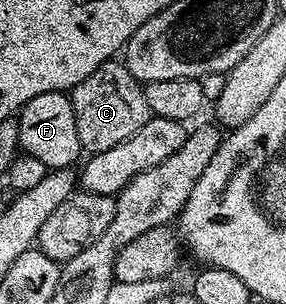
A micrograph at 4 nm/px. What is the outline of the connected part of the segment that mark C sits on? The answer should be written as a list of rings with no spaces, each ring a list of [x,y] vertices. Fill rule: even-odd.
[[[110,60],[95,68],[87,80],[83,80],[71,91],[75,128],[79,132],[81,149],[86,155],[107,152],[115,144],[123,144],[150,118],[149,105],[142,83],[131,76],[124,61]]]

